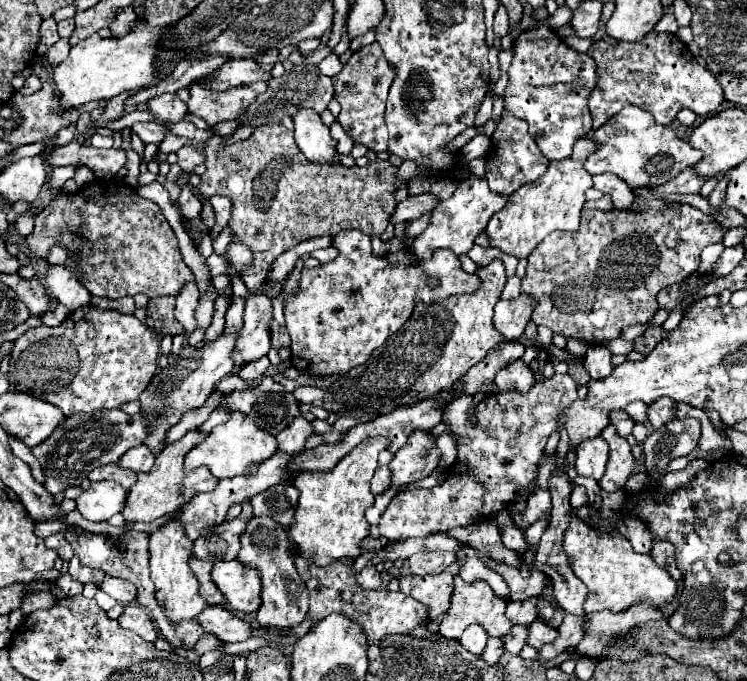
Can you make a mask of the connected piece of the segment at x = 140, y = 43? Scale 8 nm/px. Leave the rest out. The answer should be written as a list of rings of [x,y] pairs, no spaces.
[[[136,22],[134,30],[124,38],[100,38],[92,34],[90,38],[78,42],[66,60],[52,68],[50,78],[54,82],[54,92],[60,98],[60,108],[70,110],[92,100],[114,98],[124,90],[150,86],[156,80],[156,54],[160,52],[158,42],[164,28],[152,28],[146,22]]]

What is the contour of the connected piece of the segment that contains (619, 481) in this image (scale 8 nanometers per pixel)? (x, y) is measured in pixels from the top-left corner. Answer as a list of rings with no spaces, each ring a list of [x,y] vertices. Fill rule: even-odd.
[[[606,426],[602,430],[602,438],[608,442],[610,446],[610,458],[606,464],[606,472],[600,478],[598,486],[606,492],[614,492],[624,488],[628,476],[634,470],[634,456],[630,452],[630,444],[626,442],[626,438],[620,438],[616,434],[616,430],[612,430],[612,426]]]

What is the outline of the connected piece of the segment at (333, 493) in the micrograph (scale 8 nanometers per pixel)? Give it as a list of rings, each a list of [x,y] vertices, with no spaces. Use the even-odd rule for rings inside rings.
[[[384,436],[368,438],[348,452],[330,472],[300,472],[294,486],[300,490],[296,508],[296,526],[290,538],[300,546],[300,552],[316,564],[326,566],[338,558],[356,558],[360,554],[360,540],[370,534],[370,524],[364,518],[366,508],[374,504],[370,480],[378,466],[380,450],[388,448],[390,440]]]

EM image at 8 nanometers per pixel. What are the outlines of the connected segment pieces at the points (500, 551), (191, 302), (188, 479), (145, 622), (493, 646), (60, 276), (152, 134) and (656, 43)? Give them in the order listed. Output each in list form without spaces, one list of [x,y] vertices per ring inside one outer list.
[[[482,522],[482,524],[470,524],[466,528],[454,528],[450,532],[446,532],[448,536],[456,538],[458,542],[464,542],[468,546],[472,546],[474,550],[486,554],[488,558],[492,558],[496,564],[506,564],[506,566],[520,566],[520,558],[514,550],[508,550],[500,536],[496,534],[496,526],[492,522]]]
[[[190,282],[186,284],[178,296],[176,296],[176,308],[174,308],[174,316],[176,320],[188,330],[196,330],[196,320],[194,320],[194,310],[198,306],[198,298],[200,298],[200,292],[198,292],[198,286],[196,282]]]
[[[200,430],[186,432],[180,440],[168,444],[164,452],[156,458],[154,468],[148,474],[138,474],[136,484],[132,486],[126,506],[122,510],[124,518],[128,522],[152,522],[164,514],[170,514],[190,502],[200,492],[212,492],[218,486],[218,478],[210,474],[208,468],[196,468],[194,472],[184,472],[184,456],[202,440],[205,440],[209,433]]]
[[[134,604],[126,606],[124,612],[122,612],[122,616],[118,618],[118,624],[124,630],[130,630],[130,632],[138,634],[146,642],[156,642],[156,638],[158,638],[158,632],[152,626],[152,620],[148,618],[148,614],[144,612],[144,608],[140,608],[140,606],[134,606]]]
[[[490,638],[488,640],[488,644],[486,644],[486,648],[484,648],[484,652],[482,652],[482,656],[486,658],[486,662],[498,662],[498,658],[502,656],[502,640],[500,638]]]
[[[48,266],[46,286],[48,292],[58,302],[62,302],[70,312],[86,306],[92,297],[83,284],[63,266]]]
[[[138,122],[138,124],[132,124],[130,130],[144,142],[144,144],[160,144],[164,134],[168,132],[164,126],[156,124],[156,122]]]
[[[652,30],[640,42],[620,42],[604,36],[592,44],[592,60],[596,62],[598,76],[588,96],[594,130],[628,104],[648,110],[660,124],[670,124],[682,108],[690,108],[698,116],[708,116],[724,102],[722,86],[712,78],[708,68],[698,64],[676,34]]]

